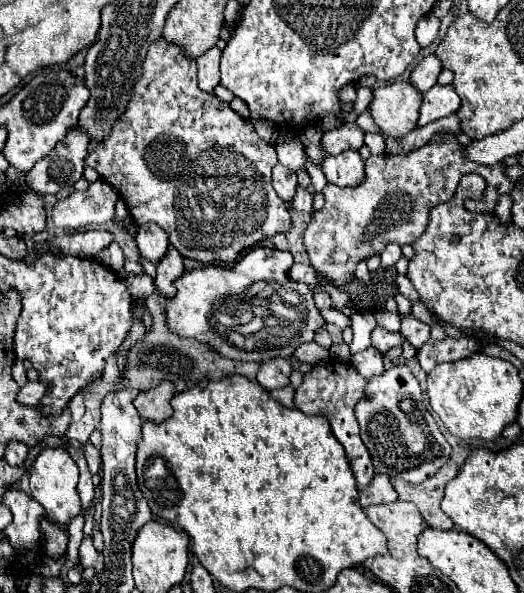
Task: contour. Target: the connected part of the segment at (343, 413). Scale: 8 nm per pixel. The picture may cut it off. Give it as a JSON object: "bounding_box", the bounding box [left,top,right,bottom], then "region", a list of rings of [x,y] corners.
{"bounding_box":[294,364,374,488],"region":[[[346,364],[320,366],[320,368],[314,368],[312,372],[308,372],[304,376],[304,382],[300,384],[300,388],[294,394],[294,406],[300,412],[304,412],[304,414],[320,414],[320,416],[328,418],[334,436],[338,438],[338,442],[344,446],[344,450],[348,454],[354,476],[358,480],[358,488],[366,488],[374,478],[374,466],[372,466],[372,460],[370,460],[370,454],[368,454],[364,442],[360,440],[360,430],[358,430],[356,416],[354,416],[354,406],[362,398],[364,382],[366,382],[366,378],[356,374],[356,370],[346,366]]]}

